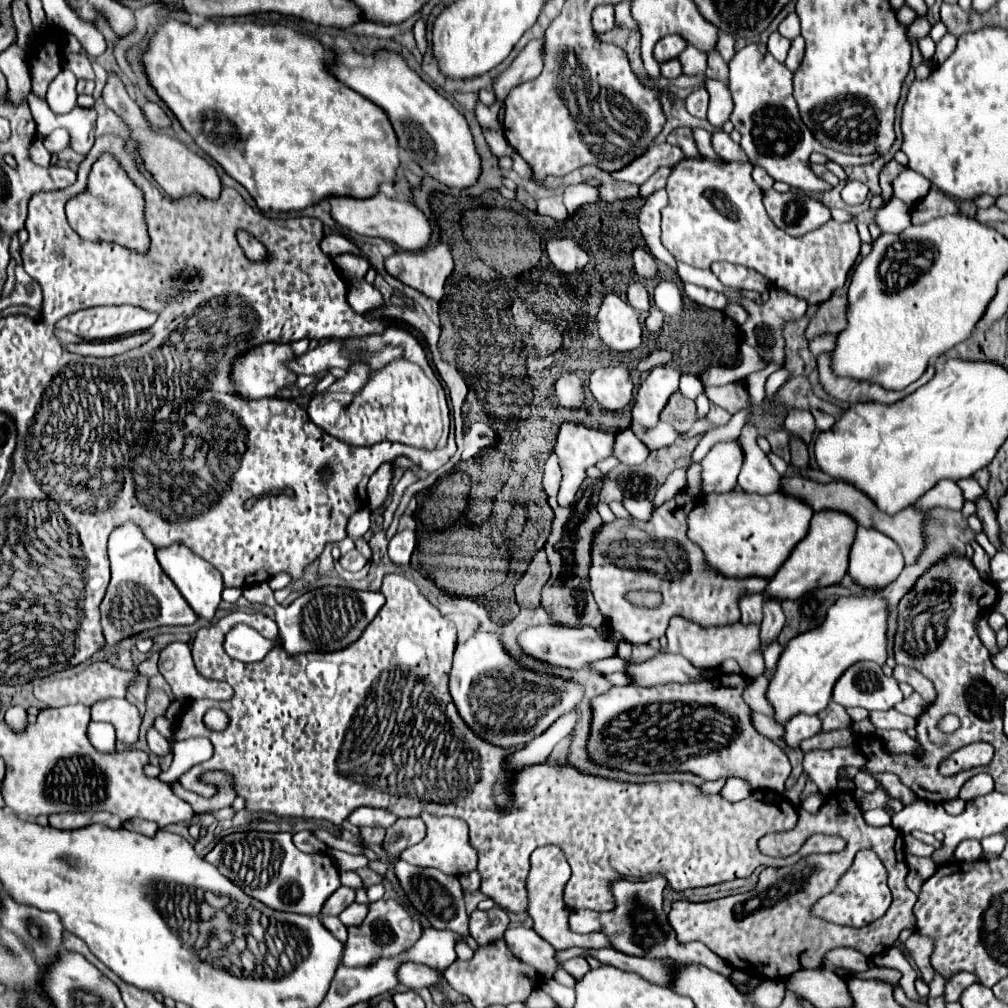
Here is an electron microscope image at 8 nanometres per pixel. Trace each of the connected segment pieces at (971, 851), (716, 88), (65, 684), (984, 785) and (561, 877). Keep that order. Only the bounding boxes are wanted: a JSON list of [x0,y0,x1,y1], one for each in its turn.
[[955,840,981,862],[705,78,733,126],[33,662,135,706],[959,772,995,800],[527,846,609,950]]

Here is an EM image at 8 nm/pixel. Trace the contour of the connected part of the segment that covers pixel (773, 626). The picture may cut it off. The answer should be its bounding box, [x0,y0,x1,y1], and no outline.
[761,600,785,646]

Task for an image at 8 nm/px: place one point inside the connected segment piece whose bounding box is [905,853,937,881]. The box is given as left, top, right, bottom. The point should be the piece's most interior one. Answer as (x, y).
(924, 866)

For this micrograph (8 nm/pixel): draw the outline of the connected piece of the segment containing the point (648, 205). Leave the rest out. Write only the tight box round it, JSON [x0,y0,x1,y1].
[639,188,675,268]

